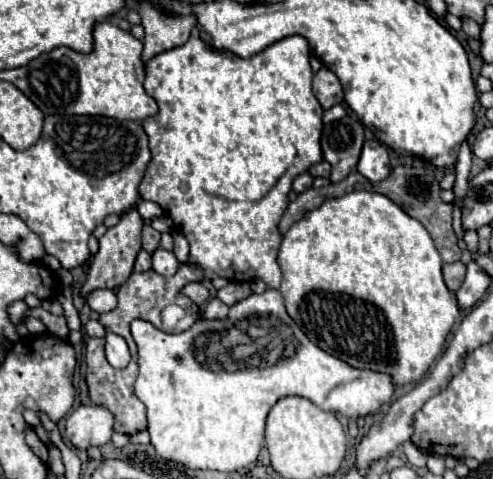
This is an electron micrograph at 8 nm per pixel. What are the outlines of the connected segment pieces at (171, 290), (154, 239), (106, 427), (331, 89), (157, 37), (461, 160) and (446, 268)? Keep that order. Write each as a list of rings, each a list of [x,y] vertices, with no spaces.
[[[184,263],[180,265],[180,269],[176,271],[176,275],[172,277],[164,277],[164,275],[158,275],[156,271],[146,271],[146,273],[132,273],[128,277],[128,281],[118,289],[118,307],[110,313],[104,313],[100,315],[100,323],[104,325],[106,331],[112,331],[116,335],[122,335],[126,339],[126,343],[130,343],[130,331],[128,331],[128,325],[132,319],[140,317],[140,319],[146,319],[146,321],[152,321],[156,327],[160,327],[160,313],[164,307],[168,307],[170,303],[178,303],[182,309],[188,311],[188,315],[180,321],[180,331],[190,327],[196,319],[196,313],[192,311],[192,301],[184,295],[180,295],[180,287],[190,283],[190,281],[200,281],[200,275],[202,275],[202,269],[198,265],[190,265],[190,263]]]
[[[144,225],[144,229],[142,229],[142,249],[148,251],[148,253],[154,253],[158,243],[160,243],[160,233],[154,231],[150,225]]]
[[[80,405],[70,413],[64,427],[64,439],[78,449],[100,447],[112,437],[114,419],[106,407]]]
[[[322,67],[318,73],[314,74],[314,81],[312,81],[312,91],[322,109],[330,109],[336,103],[342,103],[342,87],[338,77],[328,69]]]
[[[146,1],[140,3],[138,13],[142,17],[142,27],[146,31],[144,53],[142,53],[144,61],[148,61],[150,57],[154,57],[162,51],[184,45],[192,33],[192,27],[196,25],[194,17],[164,13]]]
[[[468,139],[460,145],[460,153],[458,153],[458,161],[456,161],[456,185],[454,185],[454,195],[456,195],[456,205],[460,209],[464,209],[462,201],[466,195],[466,187],[468,187],[468,177],[470,177],[470,159],[472,159],[472,151],[468,145]]]
[[[456,261],[456,263],[444,263],[442,265],[442,273],[444,273],[444,281],[446,281],[446,287],[450,291],[456,291],[464,279],[464,273],[466,273],[466,265],[462,261]]]

